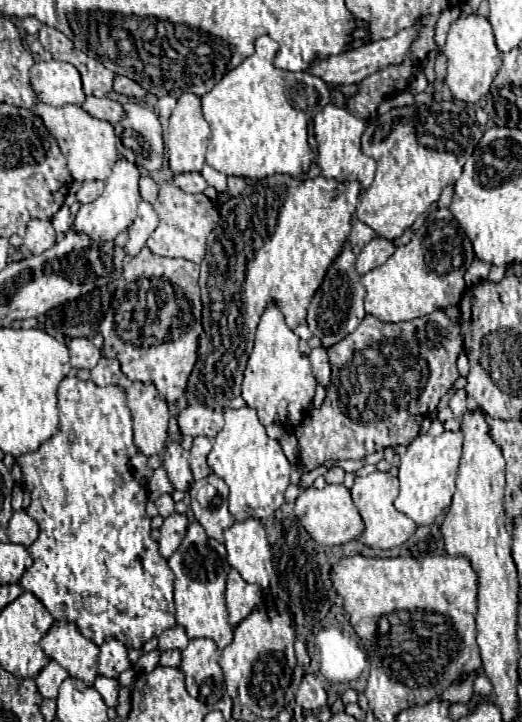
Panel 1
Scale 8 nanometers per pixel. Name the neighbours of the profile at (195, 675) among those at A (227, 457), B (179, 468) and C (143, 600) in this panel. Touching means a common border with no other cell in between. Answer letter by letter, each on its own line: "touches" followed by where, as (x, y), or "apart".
A: apart
B: apart
C: apart

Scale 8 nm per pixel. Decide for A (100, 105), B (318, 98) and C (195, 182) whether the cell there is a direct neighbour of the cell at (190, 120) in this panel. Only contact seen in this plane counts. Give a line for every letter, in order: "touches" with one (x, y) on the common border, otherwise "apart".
A: apart
B: touches (209, 128)
C: touches (187, 172)

